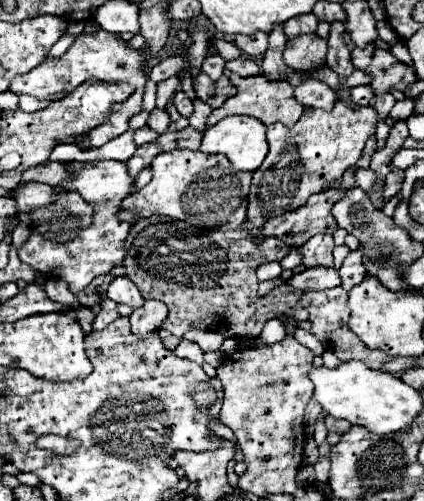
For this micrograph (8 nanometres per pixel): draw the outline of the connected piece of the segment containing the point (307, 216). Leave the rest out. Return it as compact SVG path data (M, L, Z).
M343 190L313 194L305 206L299 206L289 214L269 218L265 226L261 226L259 234L281 238L287 246L303 246L315 234L333 234L337 230L337 222L331 216L331 206L343 194Z

